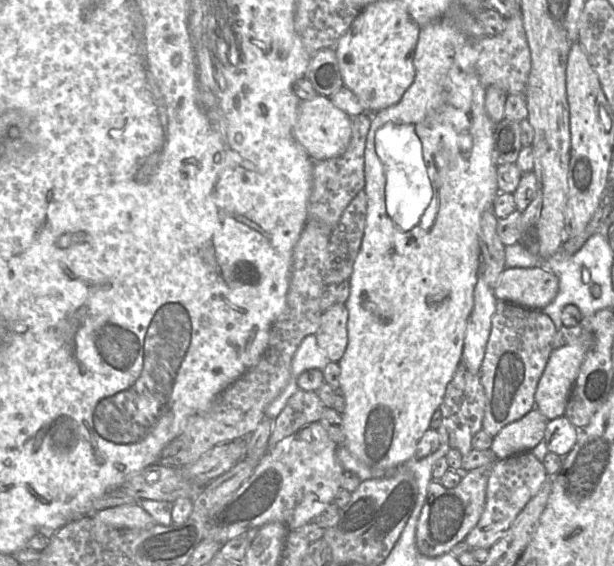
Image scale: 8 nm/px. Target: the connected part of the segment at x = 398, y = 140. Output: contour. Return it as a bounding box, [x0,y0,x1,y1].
[375,123,433,231]

